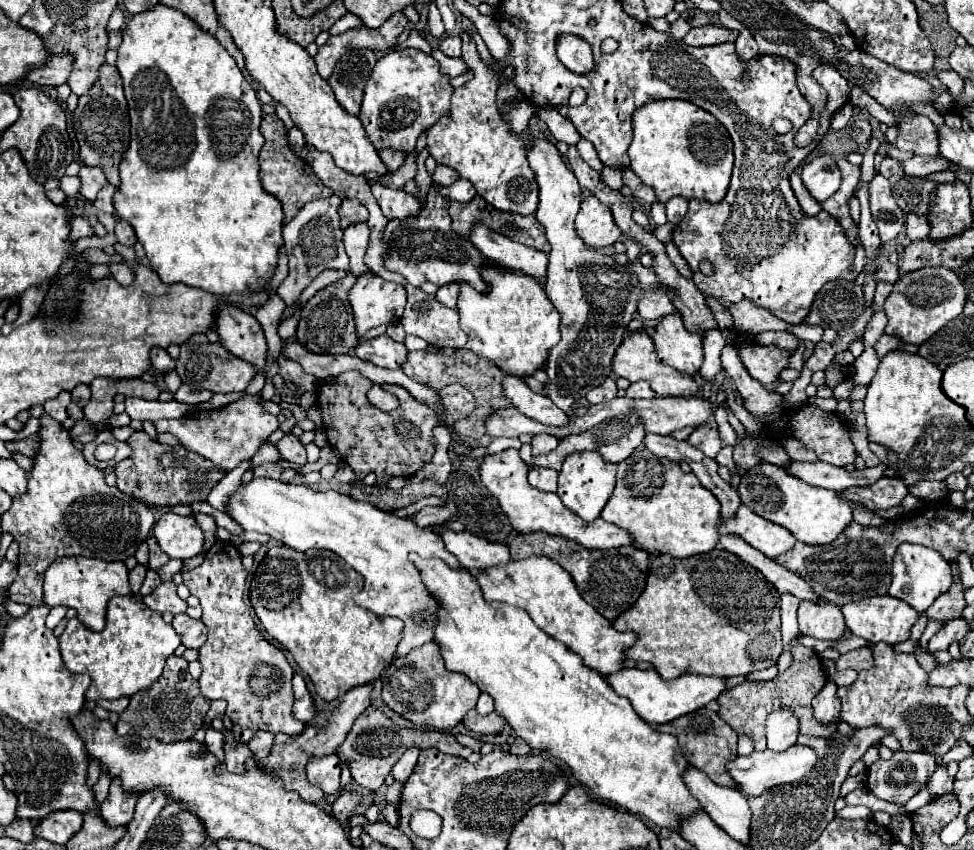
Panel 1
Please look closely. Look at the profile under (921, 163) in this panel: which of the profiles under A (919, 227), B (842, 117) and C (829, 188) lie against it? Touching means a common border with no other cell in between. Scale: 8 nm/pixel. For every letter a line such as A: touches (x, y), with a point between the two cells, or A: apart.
A: apart
B: apart
C: apart

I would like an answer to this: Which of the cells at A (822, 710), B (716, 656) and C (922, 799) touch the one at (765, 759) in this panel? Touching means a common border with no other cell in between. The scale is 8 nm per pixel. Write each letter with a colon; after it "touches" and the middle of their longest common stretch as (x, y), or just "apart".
A: apart
B: apart
C: apart

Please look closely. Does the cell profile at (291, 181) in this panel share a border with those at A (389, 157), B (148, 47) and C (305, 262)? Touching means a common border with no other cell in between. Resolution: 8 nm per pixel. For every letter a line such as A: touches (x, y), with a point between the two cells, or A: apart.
A: apart
B: touches (259, 174)
C: touches (305, 204)

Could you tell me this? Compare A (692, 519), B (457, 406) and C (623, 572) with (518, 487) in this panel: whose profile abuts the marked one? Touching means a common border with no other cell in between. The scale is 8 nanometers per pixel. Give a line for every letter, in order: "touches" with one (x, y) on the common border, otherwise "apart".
A: touches (620, 527)
B: apart
C: touches (573, 540)

